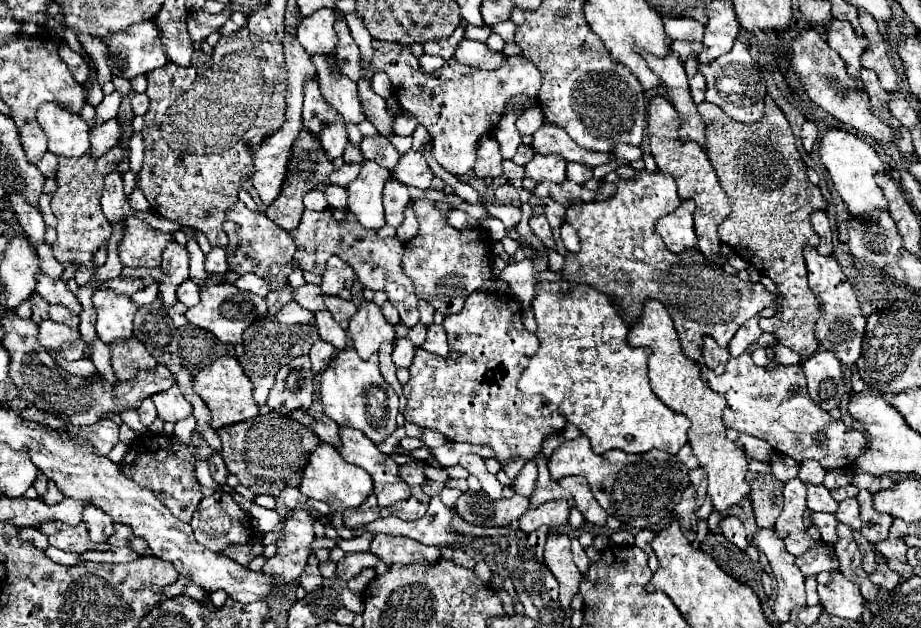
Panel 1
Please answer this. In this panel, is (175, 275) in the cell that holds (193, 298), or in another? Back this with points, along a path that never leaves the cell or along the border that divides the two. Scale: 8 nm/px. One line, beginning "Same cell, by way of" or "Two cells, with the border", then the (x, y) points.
Two cells, with the border (177, 301), (176, 290), (182, 285), (182, 282), (185, 282), (189, 279)

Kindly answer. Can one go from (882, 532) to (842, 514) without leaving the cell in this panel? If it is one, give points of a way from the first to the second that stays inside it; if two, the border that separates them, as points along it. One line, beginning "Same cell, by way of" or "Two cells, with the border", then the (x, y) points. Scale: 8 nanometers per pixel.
Two cells, with the border (857, 498), (860, 507), (859, 515), (862, 521), (862, 530), (860, 530), (860, 532)

